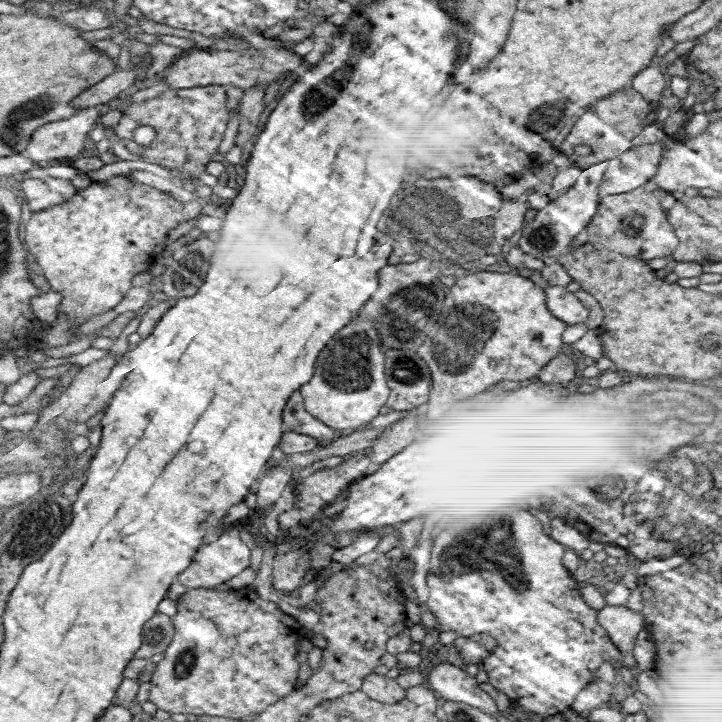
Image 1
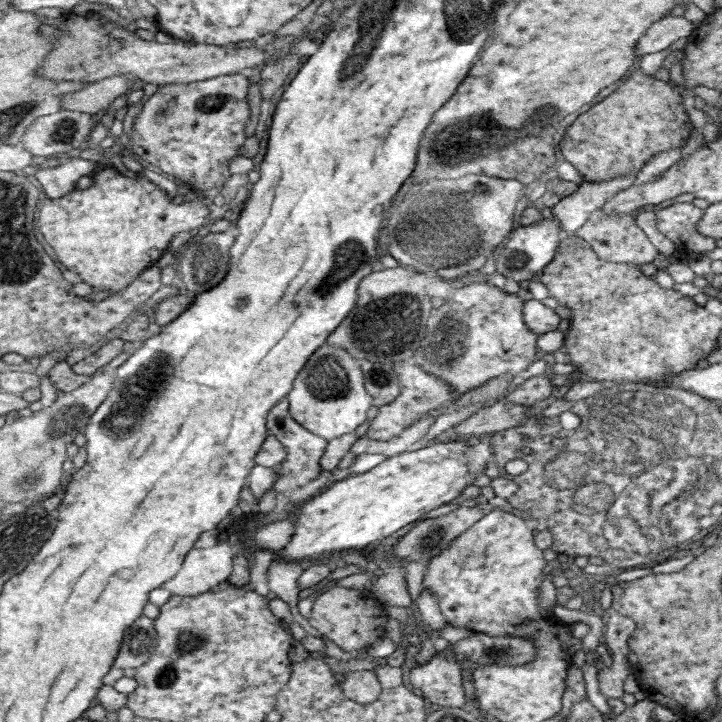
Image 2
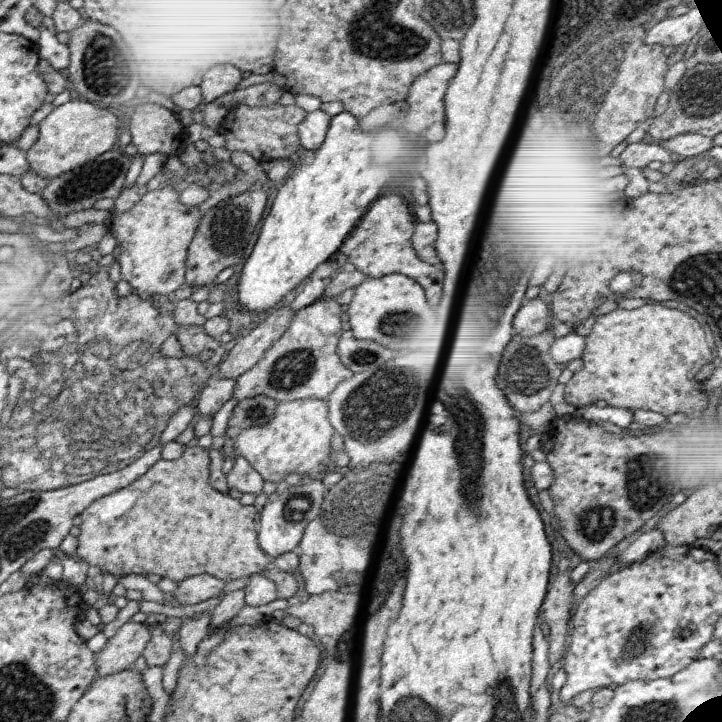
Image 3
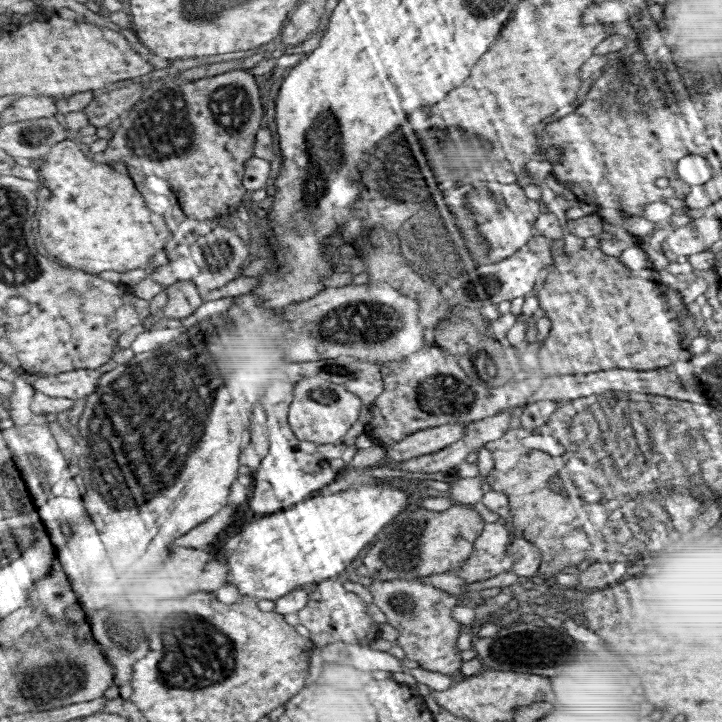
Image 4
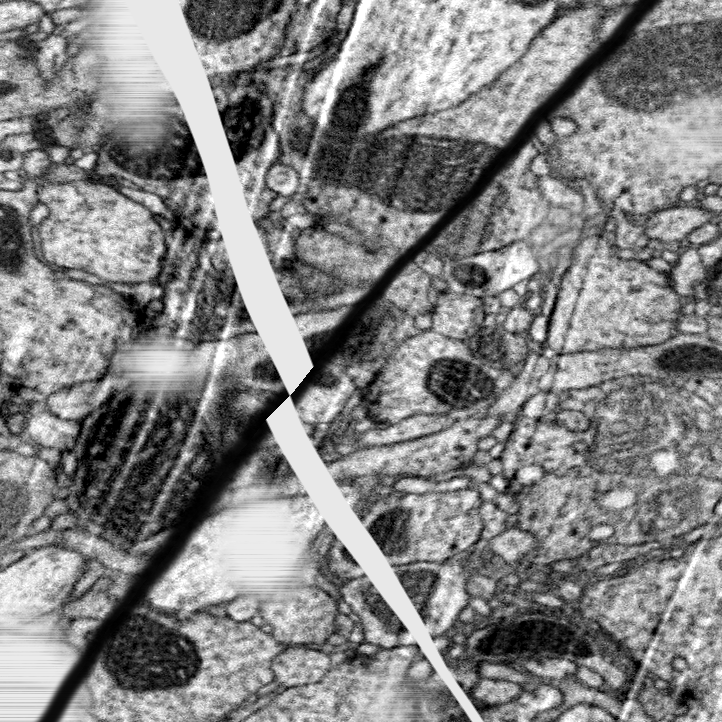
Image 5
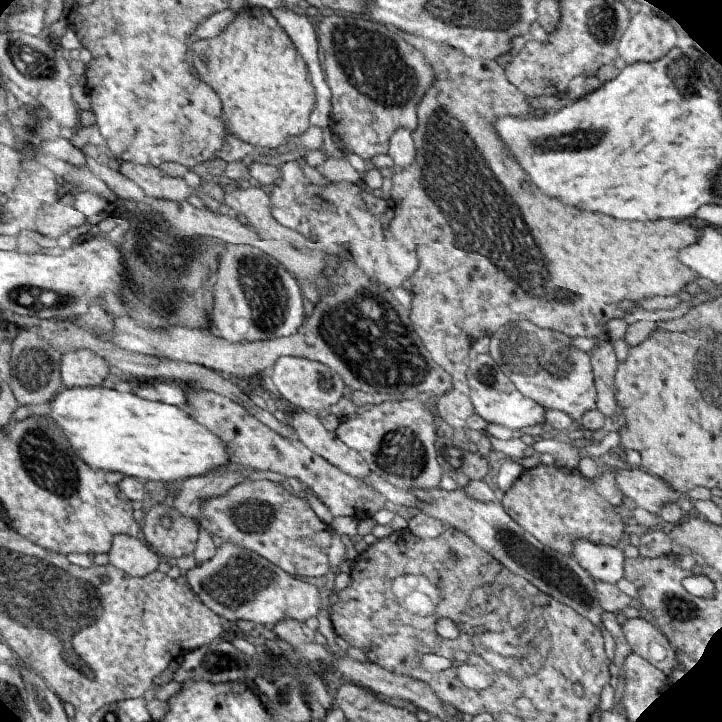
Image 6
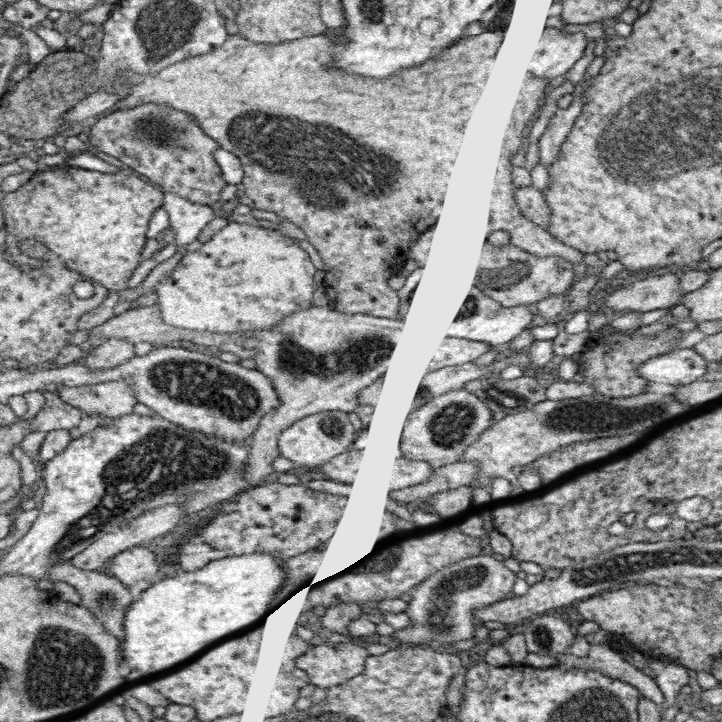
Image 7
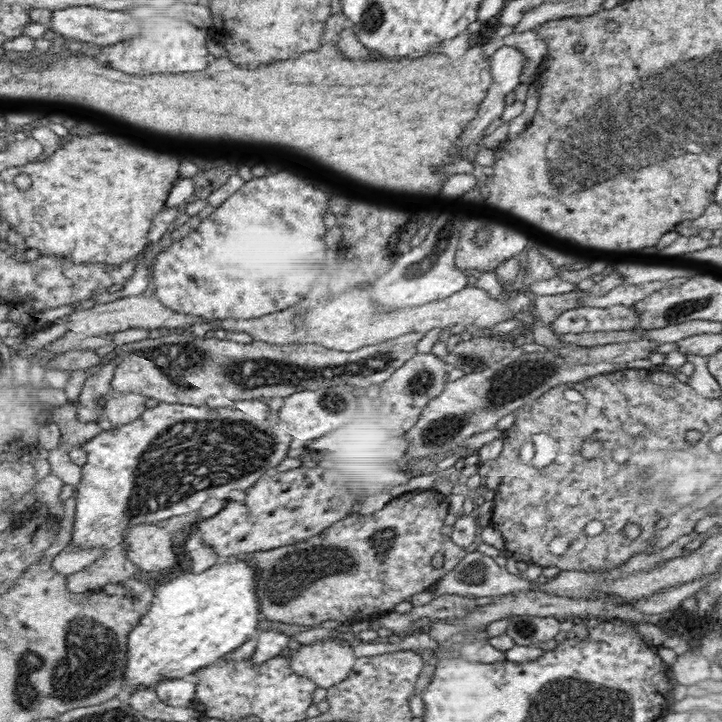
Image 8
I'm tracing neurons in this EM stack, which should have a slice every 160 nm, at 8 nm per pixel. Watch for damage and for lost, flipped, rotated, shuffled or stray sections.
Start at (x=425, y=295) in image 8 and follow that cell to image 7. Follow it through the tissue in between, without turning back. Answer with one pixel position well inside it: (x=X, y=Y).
(x=467, y=314)

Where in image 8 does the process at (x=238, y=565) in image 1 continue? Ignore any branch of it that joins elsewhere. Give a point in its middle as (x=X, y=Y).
(x=149, y=546)

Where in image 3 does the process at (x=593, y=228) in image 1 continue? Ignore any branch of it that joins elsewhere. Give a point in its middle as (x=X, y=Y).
(x=196, y=588)

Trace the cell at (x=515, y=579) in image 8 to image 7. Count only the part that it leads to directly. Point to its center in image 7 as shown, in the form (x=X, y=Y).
(x=443, y=610)

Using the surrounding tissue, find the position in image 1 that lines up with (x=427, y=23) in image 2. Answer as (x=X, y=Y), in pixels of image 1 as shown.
(x=414, y=30)

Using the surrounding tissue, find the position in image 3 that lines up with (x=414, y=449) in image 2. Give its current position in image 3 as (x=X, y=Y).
(x=283, y=311)

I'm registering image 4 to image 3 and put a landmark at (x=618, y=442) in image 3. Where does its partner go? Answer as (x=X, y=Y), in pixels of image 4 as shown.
(x=170, y=165)

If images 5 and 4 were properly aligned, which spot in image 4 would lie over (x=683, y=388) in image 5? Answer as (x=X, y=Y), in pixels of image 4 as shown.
(x=660, y=411)

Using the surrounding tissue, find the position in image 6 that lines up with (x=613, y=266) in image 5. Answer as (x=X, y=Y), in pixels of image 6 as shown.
(x=601, y=487)

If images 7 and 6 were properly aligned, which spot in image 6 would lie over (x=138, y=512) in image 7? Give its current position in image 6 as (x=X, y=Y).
(x=124, y=320)

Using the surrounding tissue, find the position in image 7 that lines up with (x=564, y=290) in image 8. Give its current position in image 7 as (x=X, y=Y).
(x=602, y=340)

